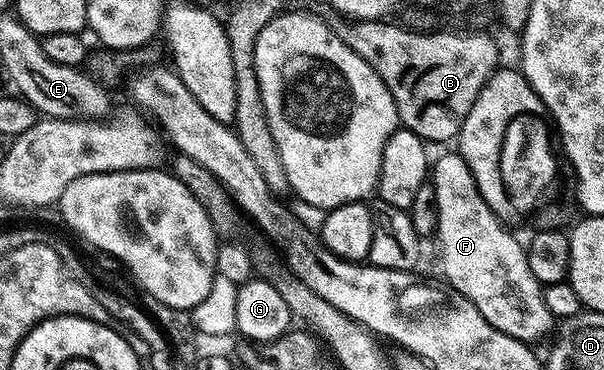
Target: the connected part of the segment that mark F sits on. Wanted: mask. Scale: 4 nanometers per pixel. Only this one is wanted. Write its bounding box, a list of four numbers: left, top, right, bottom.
[429,153,553,345]

